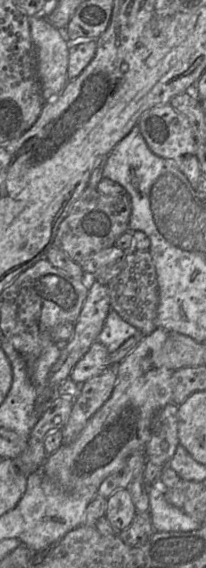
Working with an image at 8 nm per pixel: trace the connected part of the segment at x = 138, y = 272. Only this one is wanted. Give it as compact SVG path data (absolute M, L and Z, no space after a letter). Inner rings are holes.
M128 250L125 258L121 258L93 275L84 275L84 279L95 280L108 288L111 309L130 325L136 327L144 335L152 333L156 325L159 290L155 264L149 250Z

